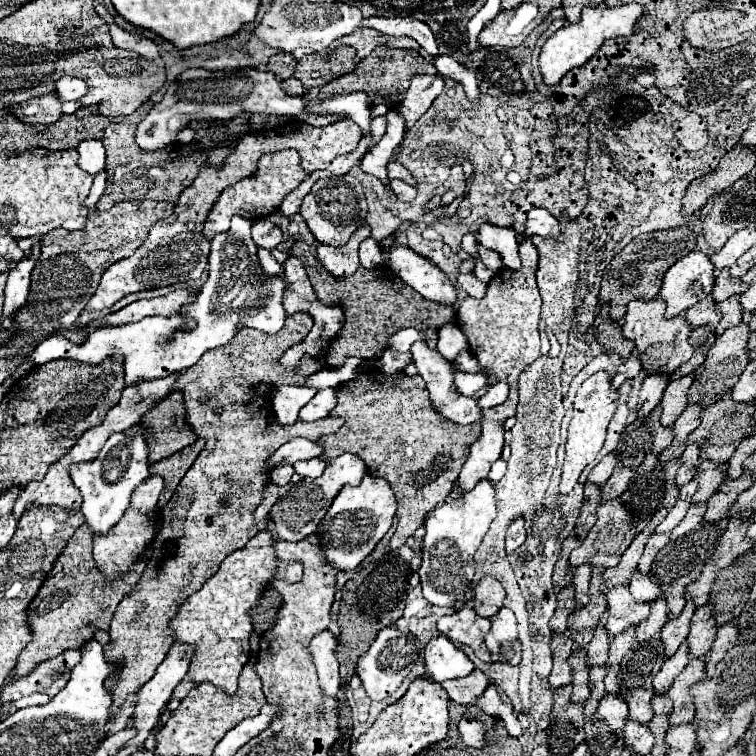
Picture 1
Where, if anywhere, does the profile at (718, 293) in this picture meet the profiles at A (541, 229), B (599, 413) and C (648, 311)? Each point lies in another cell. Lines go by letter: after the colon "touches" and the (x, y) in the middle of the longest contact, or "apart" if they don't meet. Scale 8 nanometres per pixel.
A: apart
B: apart
C: apart

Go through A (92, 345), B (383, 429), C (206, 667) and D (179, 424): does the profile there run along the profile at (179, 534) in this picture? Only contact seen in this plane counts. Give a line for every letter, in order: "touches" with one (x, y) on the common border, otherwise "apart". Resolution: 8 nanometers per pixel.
A: touches (233, 337)
B: touches (334, 431)
C: touches (175, 614)
D: touches (184, 413)

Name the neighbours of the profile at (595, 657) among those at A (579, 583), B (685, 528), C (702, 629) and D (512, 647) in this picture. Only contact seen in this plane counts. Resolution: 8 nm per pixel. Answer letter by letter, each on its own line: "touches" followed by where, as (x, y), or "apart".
A: apart
B: apart
C: apart
D: apart

